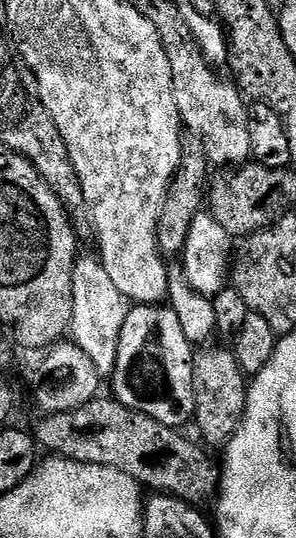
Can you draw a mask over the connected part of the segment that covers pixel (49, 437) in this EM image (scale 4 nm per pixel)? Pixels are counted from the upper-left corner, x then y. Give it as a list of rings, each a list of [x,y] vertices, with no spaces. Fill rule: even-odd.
[[[90,399],[71,412],[53,413],[42,419],[33,429],[33,436],[42,448],[44,445],[52,449],[52,454],[115,469],[129,475],[140,486],[159,489],[155,491],[186,501],[192,507],[202,506],[206,497],[216,496],[220,478],[216,462],[214,465],[193,442],[186,441],[178,428],[157,423],[157,419],[127,409],[114,399]]]

